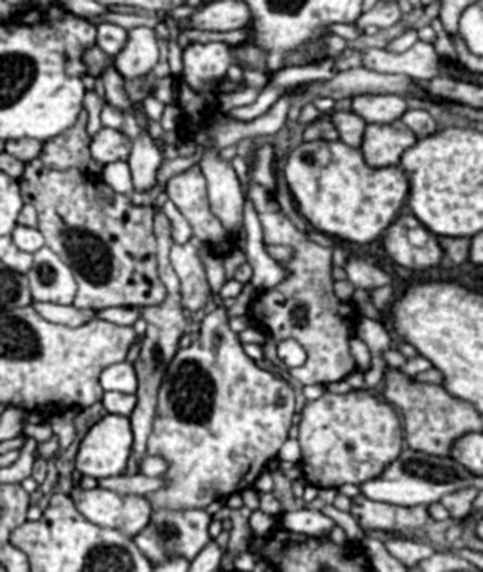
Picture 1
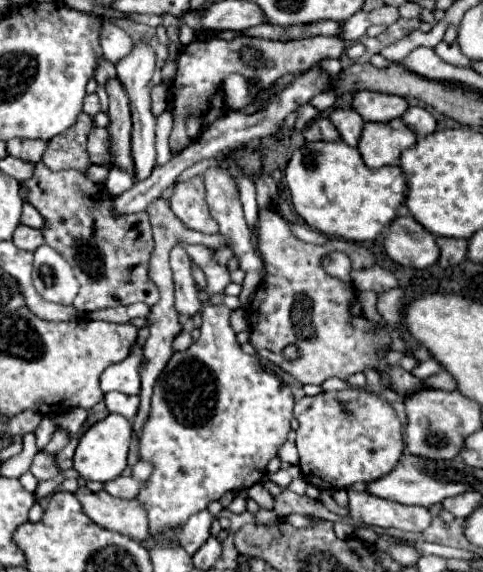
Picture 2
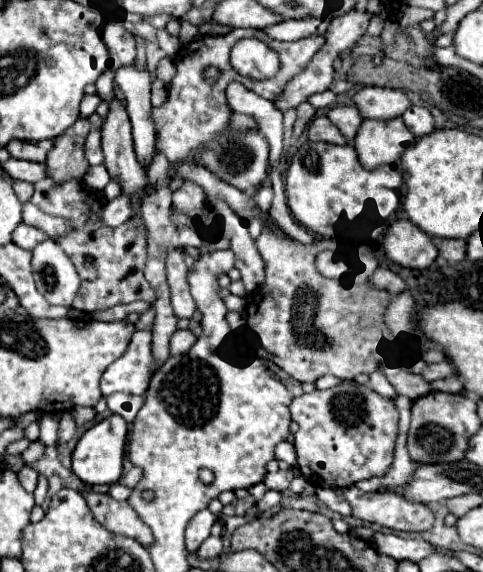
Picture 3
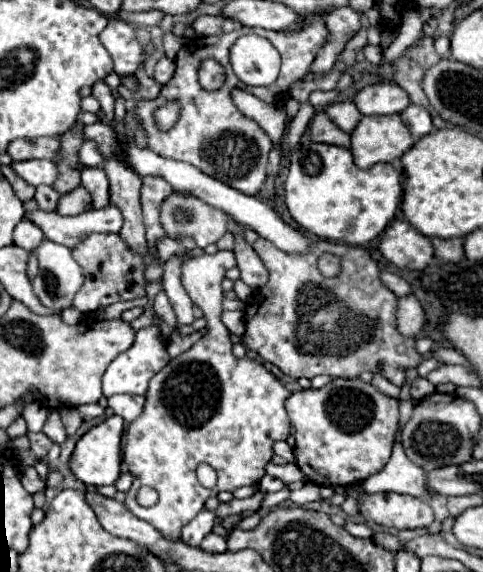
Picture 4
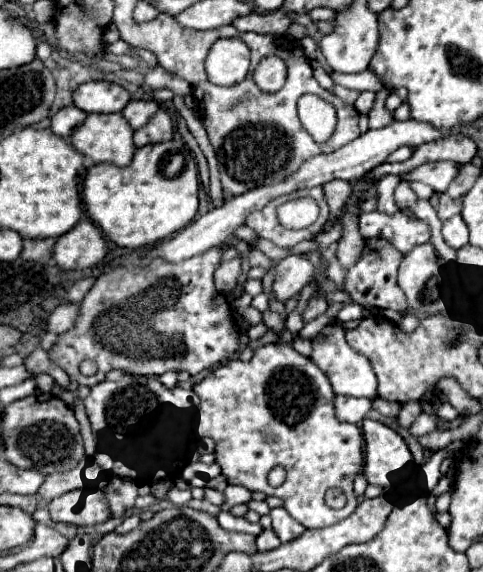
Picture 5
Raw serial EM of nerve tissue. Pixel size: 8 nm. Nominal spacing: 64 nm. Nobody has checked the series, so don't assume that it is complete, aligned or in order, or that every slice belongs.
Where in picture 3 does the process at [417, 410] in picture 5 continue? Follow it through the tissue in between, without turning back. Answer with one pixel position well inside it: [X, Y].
[67, 428]

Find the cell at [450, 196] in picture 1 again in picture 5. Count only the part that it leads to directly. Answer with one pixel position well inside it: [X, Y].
[38, 193]

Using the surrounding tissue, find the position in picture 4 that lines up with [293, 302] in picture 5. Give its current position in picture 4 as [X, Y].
[189, 302]

